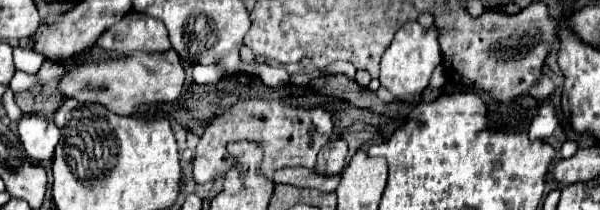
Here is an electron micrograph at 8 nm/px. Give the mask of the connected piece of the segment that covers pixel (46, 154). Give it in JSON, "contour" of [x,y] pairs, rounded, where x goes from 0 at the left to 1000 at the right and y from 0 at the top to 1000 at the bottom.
{"contour":[[[43,548],[30,586],[30,652],[43,710],[43,738],[60,767],[83,767],[90,700],[100,671],[97,605],[67,548]]]}

